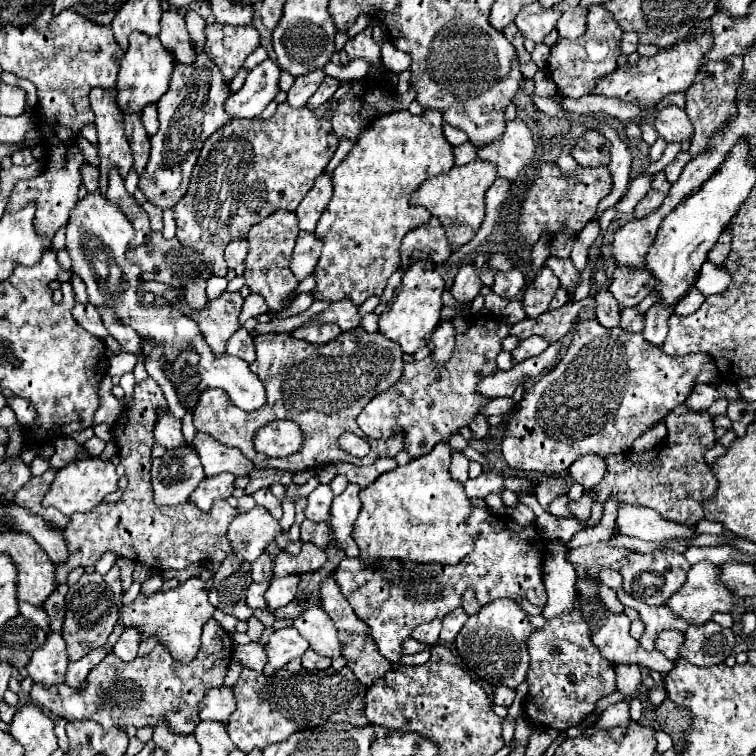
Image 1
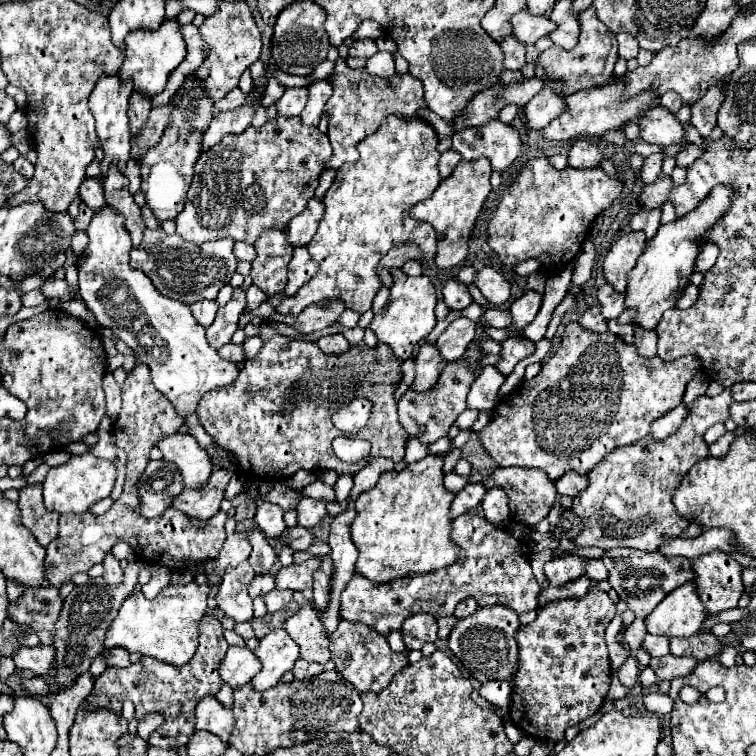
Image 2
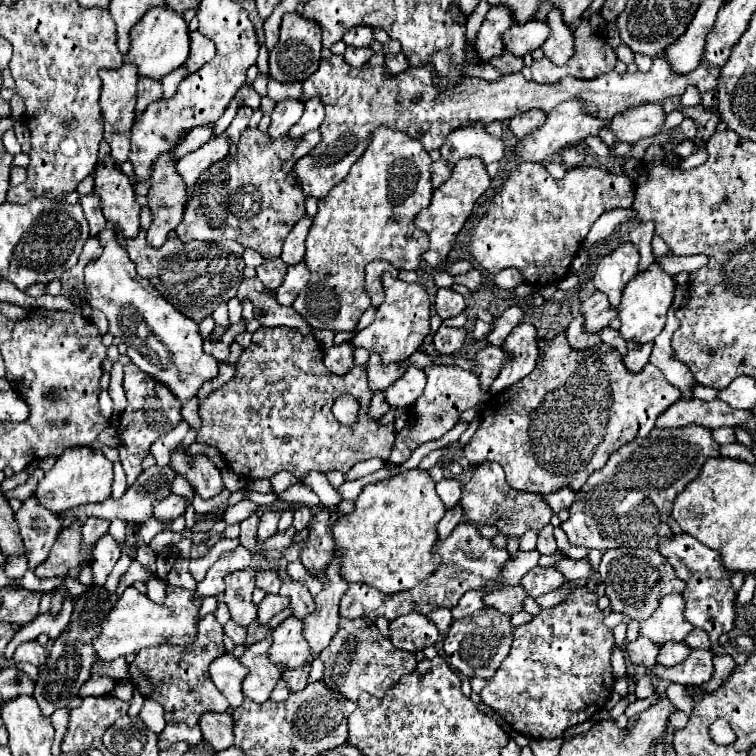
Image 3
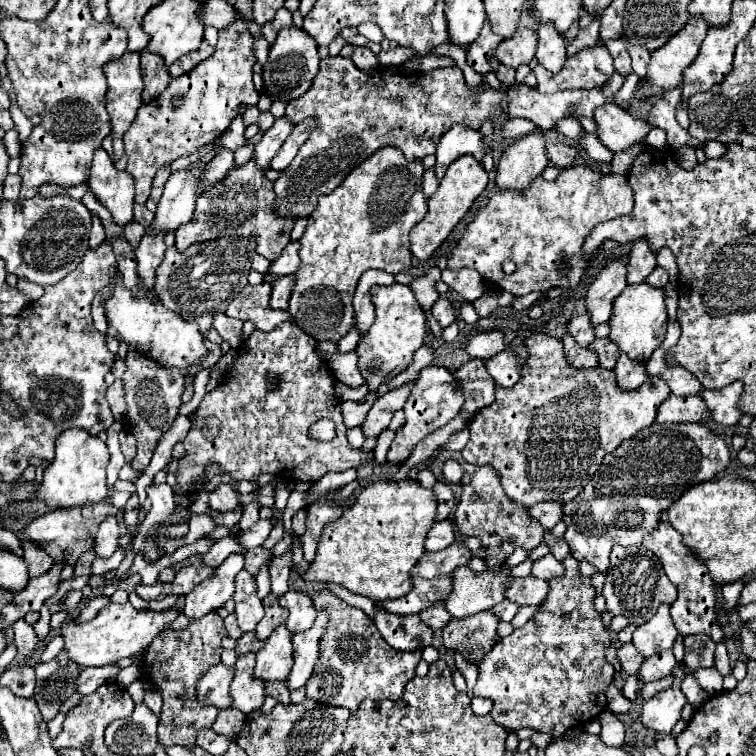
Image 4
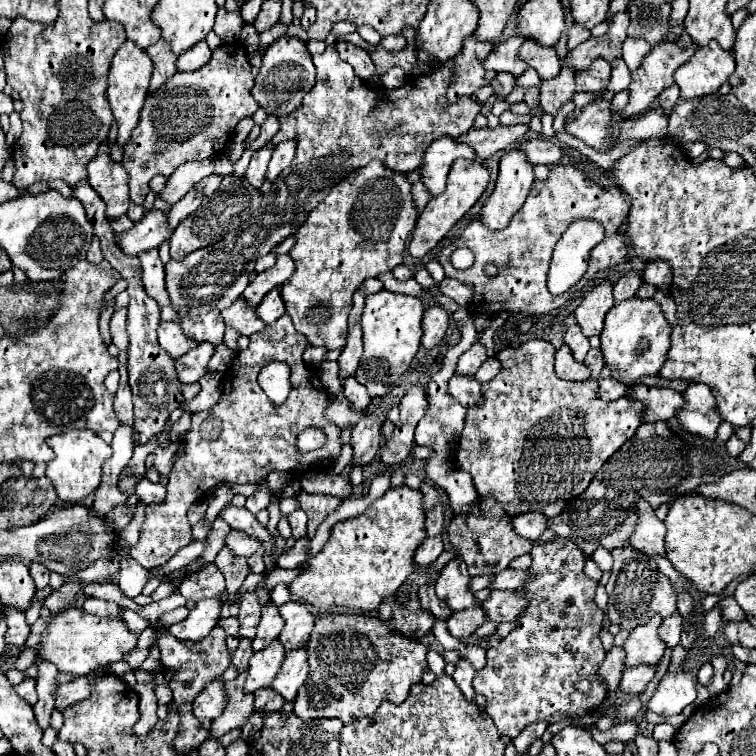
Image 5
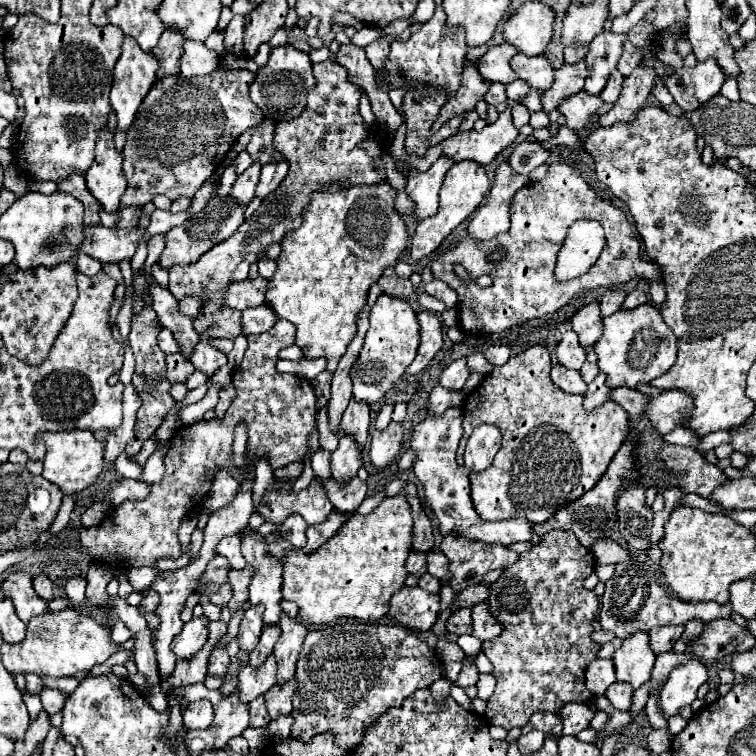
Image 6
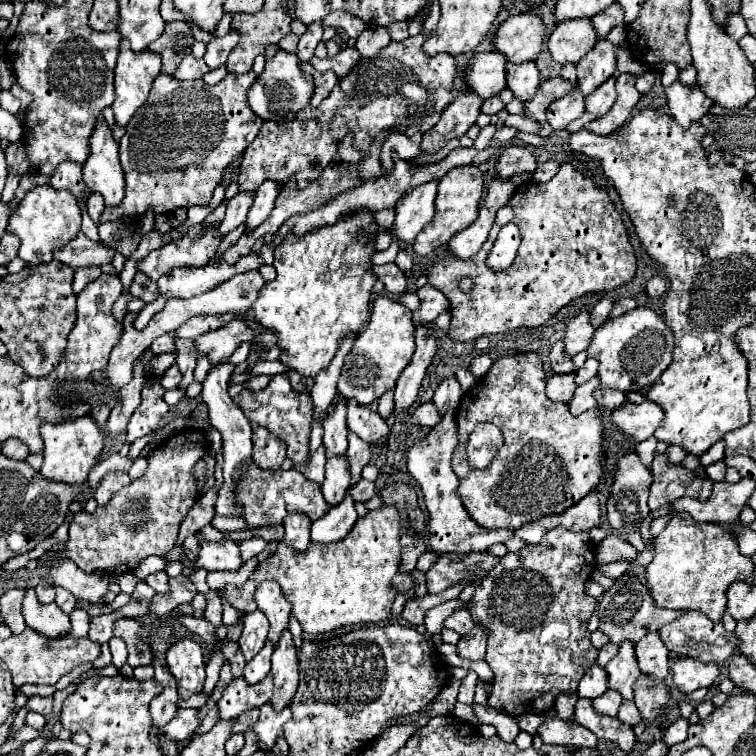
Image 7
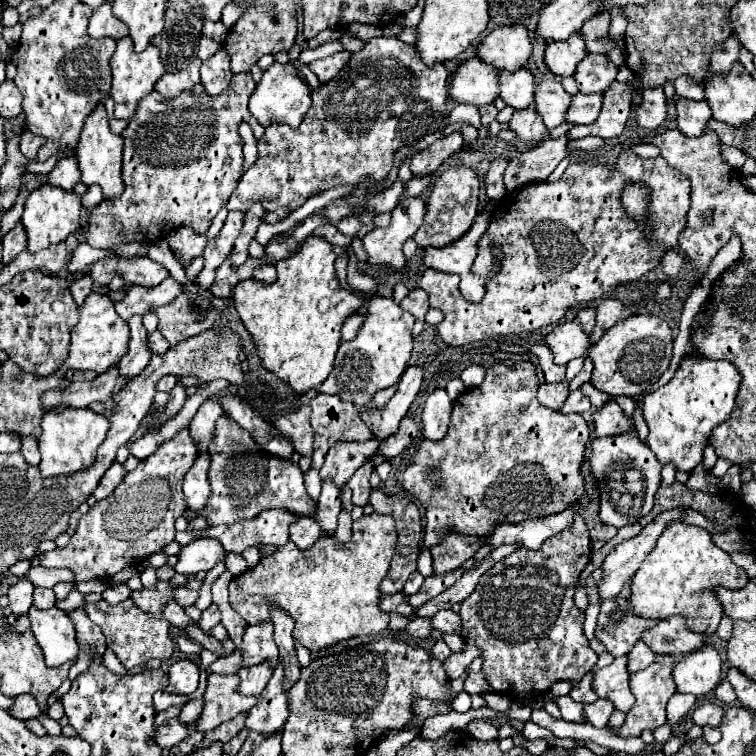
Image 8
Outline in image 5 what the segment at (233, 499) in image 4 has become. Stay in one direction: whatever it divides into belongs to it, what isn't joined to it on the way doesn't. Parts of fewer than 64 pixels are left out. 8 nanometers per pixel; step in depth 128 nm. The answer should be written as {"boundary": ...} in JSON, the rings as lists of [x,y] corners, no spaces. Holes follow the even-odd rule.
{"boundary":[[[226,506],[220,516],[224,516],[224,520],[234,528],[234,530],[240,530],[256,540],[260,540],[262,548],[264,548],[264,564],[266,564],[266,570],[264,570],[264,576],[270,574],[274,568],[276,568],[276,558],[274,552],[276,552],[276,544],[274,544],[274,538],[272,534],[262,526],[258,524],[256,516],[252,512],[248,512],[246,508],[236,508],[236,506]]]}

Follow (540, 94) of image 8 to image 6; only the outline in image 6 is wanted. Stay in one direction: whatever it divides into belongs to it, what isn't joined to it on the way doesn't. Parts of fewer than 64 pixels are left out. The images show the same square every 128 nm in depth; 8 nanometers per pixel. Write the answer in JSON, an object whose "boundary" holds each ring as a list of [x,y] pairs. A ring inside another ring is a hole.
{"boundary":[[[580,90],[578,94],[572,94],[566,100],[562,100],[562,104],[558,106],[558,112],[566,118],[566,126],[570,130],[584,132],[584,128],[588,126],[588,120],[594,116],[594,112],[600,106],[602,106],[602,100],[598,96],[592,96]]]}

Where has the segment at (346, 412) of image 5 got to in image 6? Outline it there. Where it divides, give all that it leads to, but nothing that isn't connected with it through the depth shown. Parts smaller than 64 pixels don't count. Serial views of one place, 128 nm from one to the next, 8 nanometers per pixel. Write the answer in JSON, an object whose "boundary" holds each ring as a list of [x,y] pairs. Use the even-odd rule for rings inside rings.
{"boundary":[[[322,408],[322,410],[320,410],[320,414],[318,414],[318,428],[320,428],[320,448],[322,448],[322,450],[328,450],[328,452],[332,452],[332,450],[336,450],[338,436],[332,436],[332,434],[328,432],[328,426],[324,424],[324,416],[328,416],[328,414],[326,414],[326,408]]]}

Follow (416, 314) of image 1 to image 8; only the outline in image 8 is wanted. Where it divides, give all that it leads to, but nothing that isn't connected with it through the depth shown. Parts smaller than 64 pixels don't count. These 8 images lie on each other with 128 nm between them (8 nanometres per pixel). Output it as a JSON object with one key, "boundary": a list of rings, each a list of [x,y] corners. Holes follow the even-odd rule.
{"boundary":[[[374,296],[368,302],[368,312],[362,328],[354,340],[340,344],[334,370],[326,382],[318,386],[318,392],[336,394],[344,402],[352,402],[356,406],[366,406],[372,402],[378,390],[396,384],[406,372],[412,354],[412,326],[414,316],[410,312],[400,308],[392,298]]]}

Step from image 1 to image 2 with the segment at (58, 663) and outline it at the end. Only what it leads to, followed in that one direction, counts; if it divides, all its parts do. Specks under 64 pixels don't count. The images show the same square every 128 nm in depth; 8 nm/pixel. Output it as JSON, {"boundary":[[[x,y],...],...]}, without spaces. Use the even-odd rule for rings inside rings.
{"boundary":[[[22,646],[18,648],[14,662],[20,670],[32,670],[36,676],[44,676],[52,672],[54,664],[54,646]]]}

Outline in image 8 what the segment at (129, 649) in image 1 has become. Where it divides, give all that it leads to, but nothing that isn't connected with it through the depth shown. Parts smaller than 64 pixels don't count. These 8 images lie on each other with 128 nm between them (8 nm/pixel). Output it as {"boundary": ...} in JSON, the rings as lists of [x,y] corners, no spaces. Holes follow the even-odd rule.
{"boundary":[[[20,694],[14,698],[14,704],[12,708],[8,708],[8,714],[12,714],[18,720],[28,720],[28,718],[36,718],[40,714],[40,708],[36,700],[32,700],[32,696]]]}

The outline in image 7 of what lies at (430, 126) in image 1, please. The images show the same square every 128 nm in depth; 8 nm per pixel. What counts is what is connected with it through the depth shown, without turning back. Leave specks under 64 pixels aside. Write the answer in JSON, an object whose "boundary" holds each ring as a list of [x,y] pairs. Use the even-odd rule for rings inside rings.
{"boundary":[[[358,212],[334,226],[324,226],[316,232],[306,234],[302,240],[294,240],[288,236],[284,244],[280,244],[274,252],[274,268],[276,280],[264,284],[258,300],[252,304],[254,320],[272,330],[278,336],[278,346],[282,348],[280,362],[290,370],[296,370],[304,378],[314,378],[320,370],[324,370],[338,350],[338,340],[344,334],[358,332],[364,326],[364,320],[370,316],[370,290],[376,284],[376,276],[370,272],[370,258],[374,254],[374,232],[378,226],[374,224],[374,214]]]}

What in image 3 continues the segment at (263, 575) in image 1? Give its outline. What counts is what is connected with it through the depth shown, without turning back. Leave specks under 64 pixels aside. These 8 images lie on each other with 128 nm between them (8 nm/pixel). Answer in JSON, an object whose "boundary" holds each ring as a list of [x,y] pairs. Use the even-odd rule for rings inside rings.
{"boundary":[[[250,514],[246,520],[240,522],[240,544],[248,548],[252,554],[258,552],[256,544],[256,528],[258,528],[258,514]]]}

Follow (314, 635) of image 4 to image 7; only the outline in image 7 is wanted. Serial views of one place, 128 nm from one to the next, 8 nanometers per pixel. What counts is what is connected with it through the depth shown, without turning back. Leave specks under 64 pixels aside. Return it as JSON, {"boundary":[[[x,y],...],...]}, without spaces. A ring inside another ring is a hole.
{"boundary":[[[264,704],[260,708],[260,718],[250,726],[250,730],[256,732],[258,736],[258,750],[262,752],[272,752],[276,740],[282,736],[282,726],[292,718],[290,708],[284,708],[284,712],[272,712],[270,704]]]}

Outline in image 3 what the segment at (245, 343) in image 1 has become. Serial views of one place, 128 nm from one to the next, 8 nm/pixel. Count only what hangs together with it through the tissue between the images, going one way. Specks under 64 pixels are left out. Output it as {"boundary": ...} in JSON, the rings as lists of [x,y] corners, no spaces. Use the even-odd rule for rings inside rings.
{"boundary":[[[212,338],[204,340],[204,352],[206,352],[206,354],[210,354],[212,358],[216,358],[218,362],[226,360],[226,358],[228,358],[228,354],[230,354],[230,350],[228,350],[228,346],[226,346],[226,344],[222,344],[222,342],[218,342],[218,340],[212,340]]]}

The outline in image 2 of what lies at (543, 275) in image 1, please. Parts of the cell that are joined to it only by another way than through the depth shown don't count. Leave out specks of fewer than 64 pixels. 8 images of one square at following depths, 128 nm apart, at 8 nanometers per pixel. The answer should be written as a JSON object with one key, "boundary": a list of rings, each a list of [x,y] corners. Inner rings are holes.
{"boundary":[[[528,290],[522,298],[518,298],[512,306],[510,306],[510,316],[512,316],[512,324],[508,324],[508,332],[510,336],[516,336],[524,326],[528,326],[534,316],[538,314],[542,304],[542,296],[538,292]]]}

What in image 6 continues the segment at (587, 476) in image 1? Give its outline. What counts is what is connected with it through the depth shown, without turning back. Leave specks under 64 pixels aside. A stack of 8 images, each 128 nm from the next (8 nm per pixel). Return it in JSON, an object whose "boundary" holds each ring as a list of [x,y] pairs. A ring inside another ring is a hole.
{"boundary":[[[459,407],[448,408],[444,416],[426,416],[422,422],[414,426],[410,448],[416,454],[416,460],[412,464],[412,472],[424,486],[426,502],[432,508],[432,512],[438,518],[438,530],[442,536],[456,534],[464,536],[472,542],[482,544],[512,544],[512,542],[524,542],[532,538],[532,524],[520,518],[514,520],[502,520],[502,522],[486,522],[482,520],[470,500],[470,480],[468,470],[460,468],[456,462],[456,450],[458,442],[462,438],[462,413]]]}

